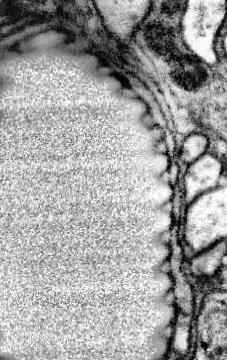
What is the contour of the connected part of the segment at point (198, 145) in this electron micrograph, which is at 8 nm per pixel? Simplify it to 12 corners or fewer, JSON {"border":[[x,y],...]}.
{"border":[[191,134],[183,140],[181,160],[191,164],[207,148],[207,136]]}

